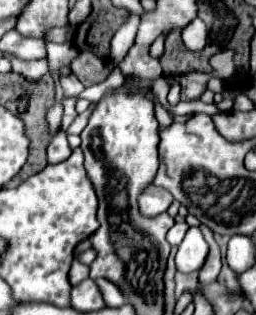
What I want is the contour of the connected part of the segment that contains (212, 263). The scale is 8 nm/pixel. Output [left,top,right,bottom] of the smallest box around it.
[199,243,221,285]

